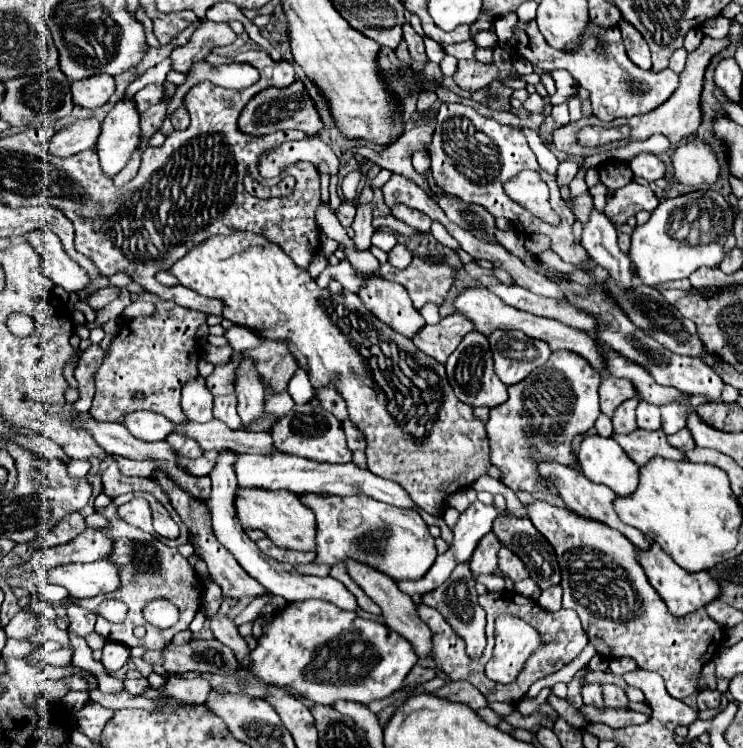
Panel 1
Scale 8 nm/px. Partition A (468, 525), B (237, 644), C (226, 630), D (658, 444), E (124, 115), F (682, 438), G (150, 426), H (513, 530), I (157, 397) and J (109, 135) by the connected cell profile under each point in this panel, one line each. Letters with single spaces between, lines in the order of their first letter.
A
B C
D
E J
F
G
H
I

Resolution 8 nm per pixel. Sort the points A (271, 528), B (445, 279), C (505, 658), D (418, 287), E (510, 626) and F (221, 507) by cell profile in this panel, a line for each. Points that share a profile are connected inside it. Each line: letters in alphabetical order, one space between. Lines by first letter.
A
B D
C E
F

